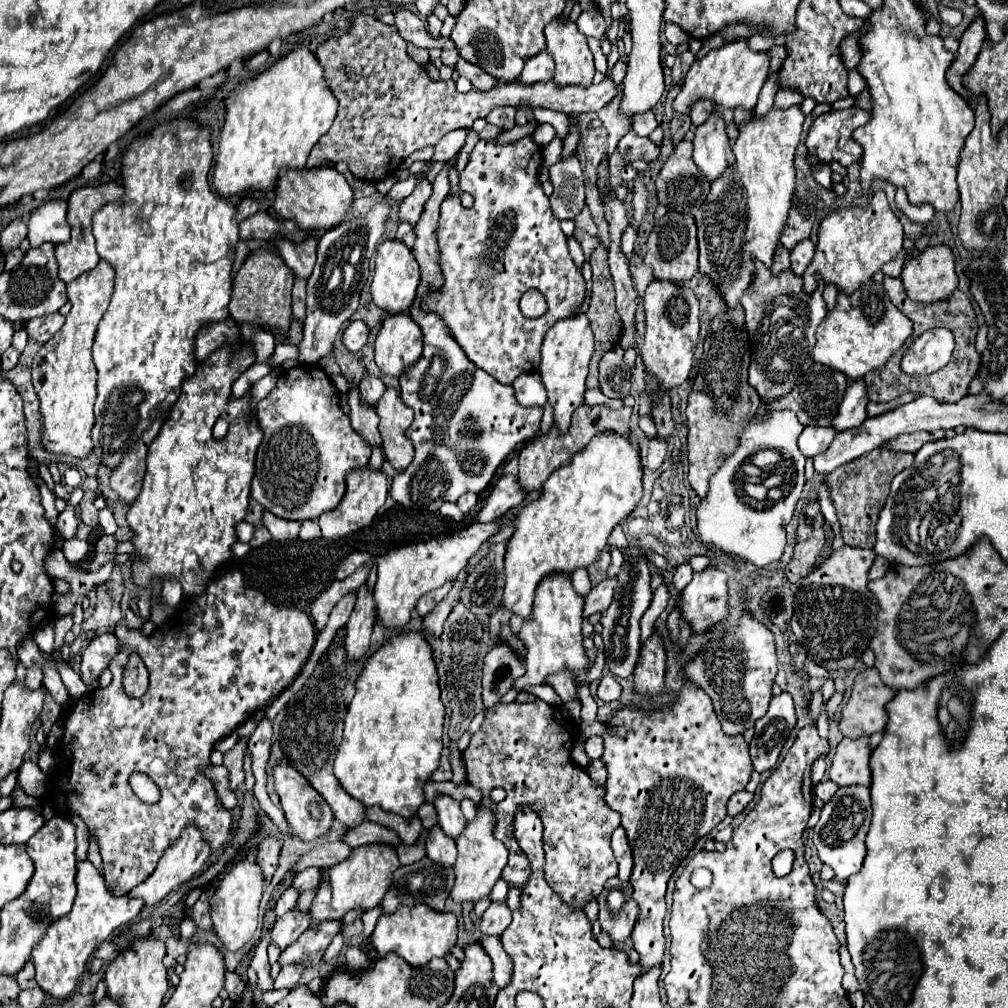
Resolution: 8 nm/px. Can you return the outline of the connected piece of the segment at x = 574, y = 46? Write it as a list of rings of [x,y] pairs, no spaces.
[[[554,19],[552,23],[546,25],[544,35],[546,35],[546,43],[548,43],[546,51],[552,55],[555,63],[554,83],[558,87],[568,87],[568,85],[590,87],[592,77],[594,77],[594,59],[588,49],[586,37],[578,31],[576,23],[572,23],[570,19]]]

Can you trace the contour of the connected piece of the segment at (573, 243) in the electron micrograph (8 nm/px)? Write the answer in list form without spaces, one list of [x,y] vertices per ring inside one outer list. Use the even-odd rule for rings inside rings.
[[[573,236],[567,238],[567,243],[568,243],[569,252],[573,261],[576,263],[576,266],[579,269],[581,269],[582,264],[585,262],[586,258],[580,244]]]

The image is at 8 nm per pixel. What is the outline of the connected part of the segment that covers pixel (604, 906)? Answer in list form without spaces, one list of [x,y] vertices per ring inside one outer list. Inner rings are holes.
[[[610,879],[604,887],[604,893],[598,897],[598,907],[600,907],[600,925],[602,925],[602,931],[610,935],[612,943],[616,945],[622,945],[630,939],[632,935],[632,927],[636,925],[636,919],[638,919],[638,907],[636,907],[636,901],[630,897],[630,887],[622,887],[622,883],[618,879]],[[612,889],[622,889],[624,891],[624,909],[620,911],[620,915],[612,915],[610,909],[608,909],[608,903],[606,903],[606,897]]]

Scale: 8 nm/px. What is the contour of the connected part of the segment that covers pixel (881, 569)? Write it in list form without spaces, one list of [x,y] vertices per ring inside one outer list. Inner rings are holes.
[[[877,556],[869,571],[869,579],[876,580],[883,577],[888,569],[888,566],[889,563],[885,558]]]

